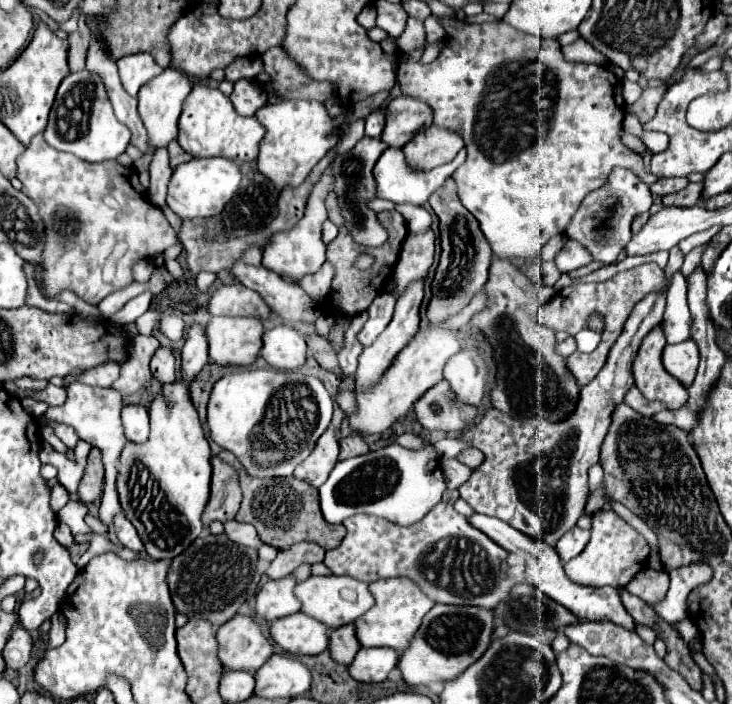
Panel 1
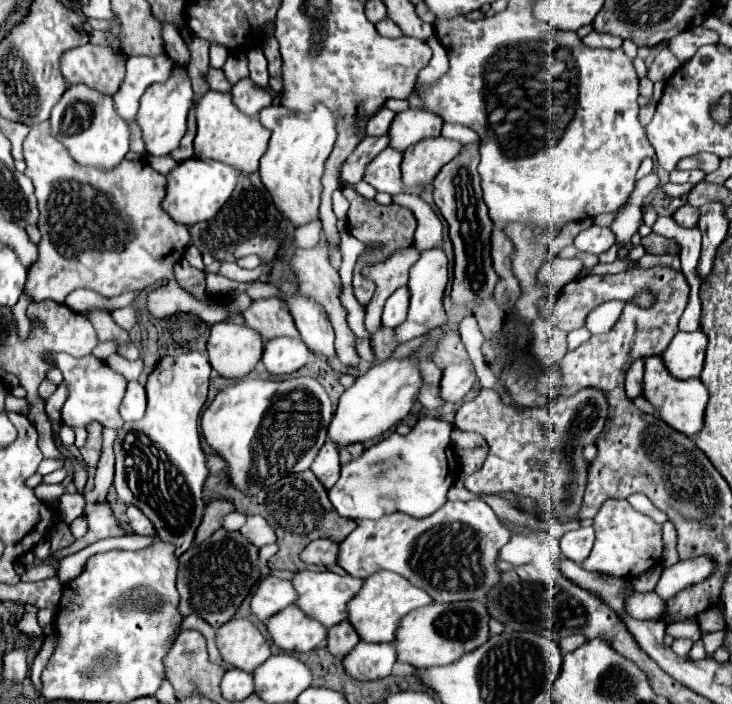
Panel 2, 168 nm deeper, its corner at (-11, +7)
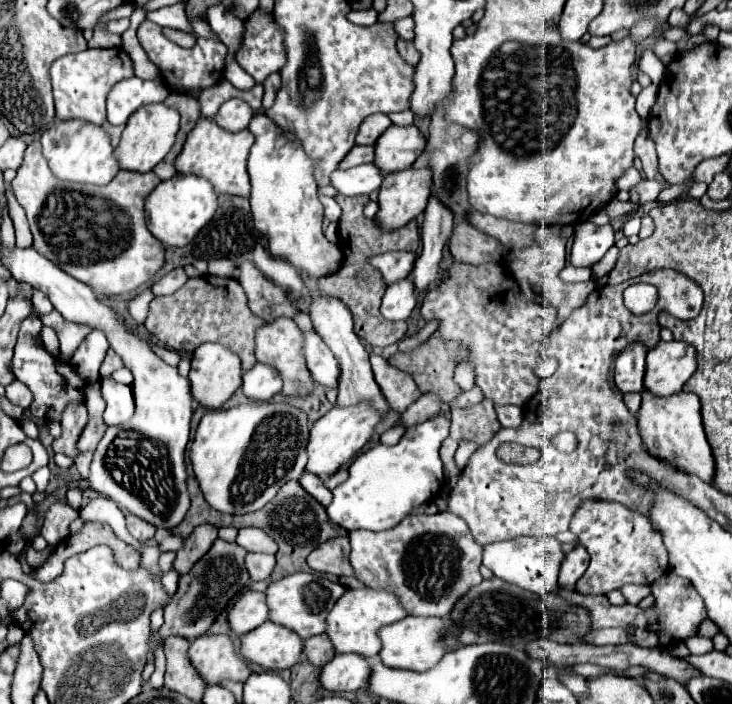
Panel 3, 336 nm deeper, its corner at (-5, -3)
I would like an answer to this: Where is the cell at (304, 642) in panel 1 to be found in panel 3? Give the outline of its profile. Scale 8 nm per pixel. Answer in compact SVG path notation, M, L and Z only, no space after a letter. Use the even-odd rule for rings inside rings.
M266 621L242 637L242 657L264 669L288 669L302 657L302 637L278 623Z

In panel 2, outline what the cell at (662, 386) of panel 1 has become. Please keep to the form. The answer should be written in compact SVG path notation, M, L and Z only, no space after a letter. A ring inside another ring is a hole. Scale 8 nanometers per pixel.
M648 357L646 359L646 373L644 373L644 399L648 399L652 403L652 407L656 409L658 417L670 425L672 429L676 429L678 433L686 435L686 437L694 437L702 431L704 427L704 409L708 403L708 389L704 387L704 383L700 379L674 379L660 357Z

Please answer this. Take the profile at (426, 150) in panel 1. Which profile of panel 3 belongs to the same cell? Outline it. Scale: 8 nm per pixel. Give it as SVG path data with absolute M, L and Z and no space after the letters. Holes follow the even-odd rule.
M408 167L408 169L396 171L396 173L388 173L384 177L382 187L380 187L380 197L378 197L380 209L376 213L376 219L388 231L398 229L424 211L430 195L432 195L432 171L430 171L430 167L422 167L422 169Z

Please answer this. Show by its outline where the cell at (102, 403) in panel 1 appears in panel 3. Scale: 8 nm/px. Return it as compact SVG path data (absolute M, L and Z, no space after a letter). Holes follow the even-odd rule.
M28 317L26 321L22 321L18 341L16 341L16 347L14 347L14 359L12 359L14 375L16 375L18 381L28 385L30 391L34 393L34 401L28 409L34 419L62 421L62 411L66 409L66 403L84 401L86 381L78 375L78 371L70 363L64 363L64 361L56 359L52 353L48 353L44 349L44 343L42 343L42 337L40 337L42 327L44 325L38 317Z

